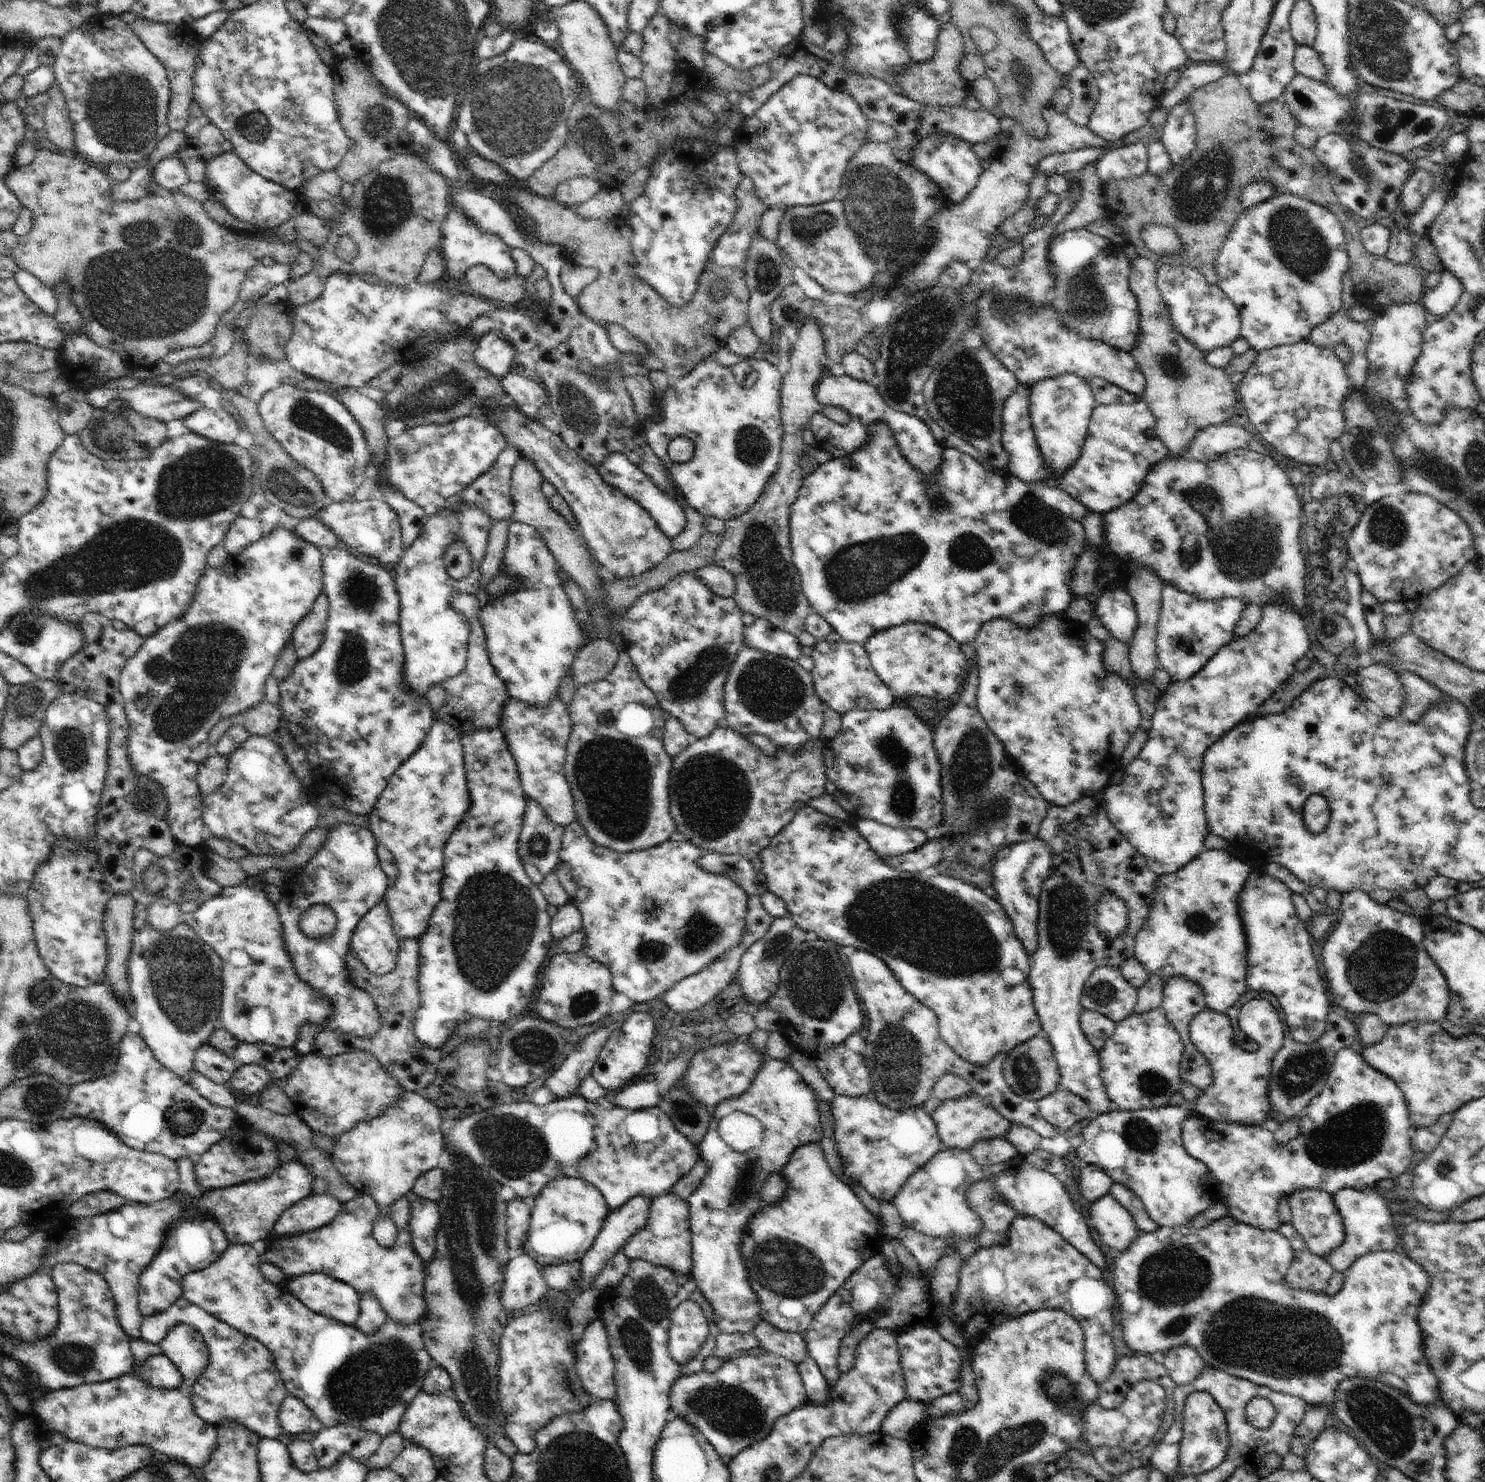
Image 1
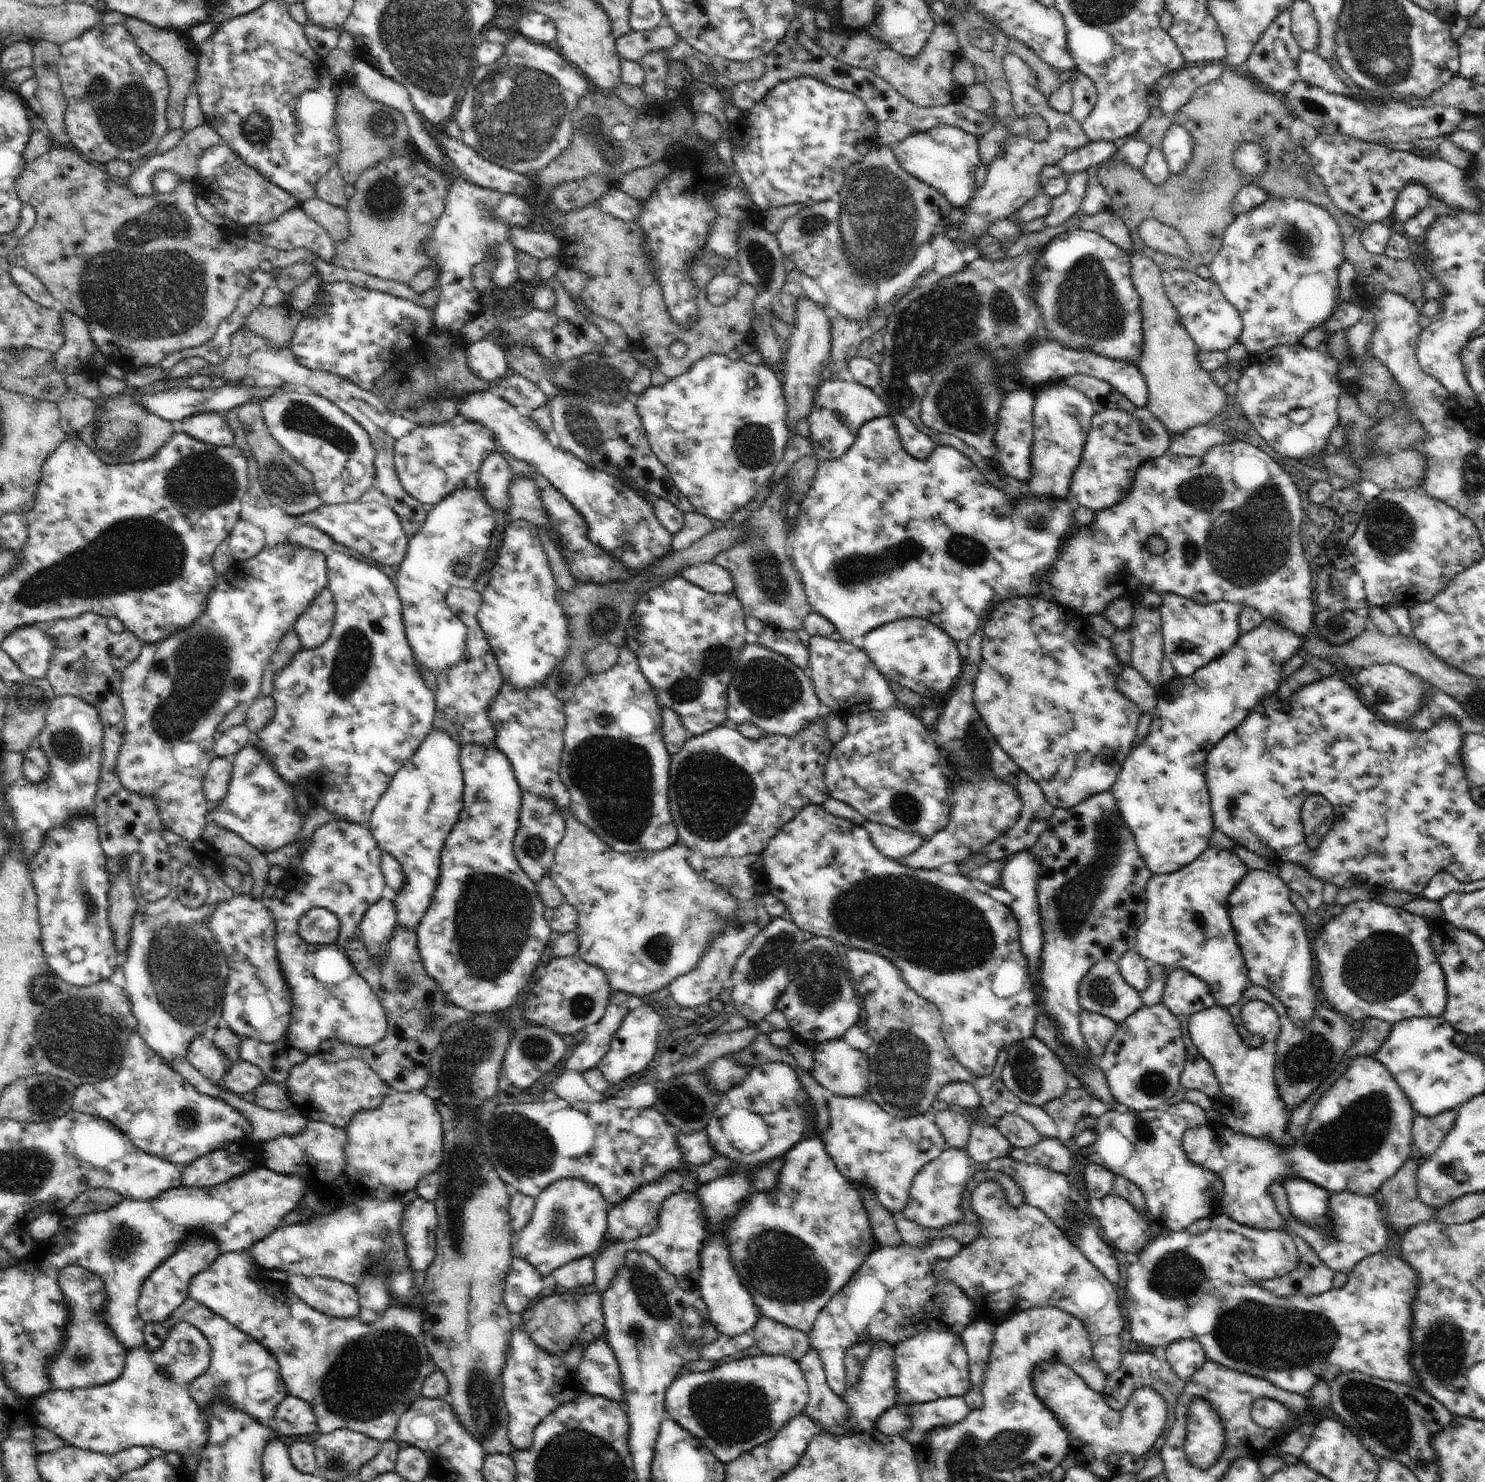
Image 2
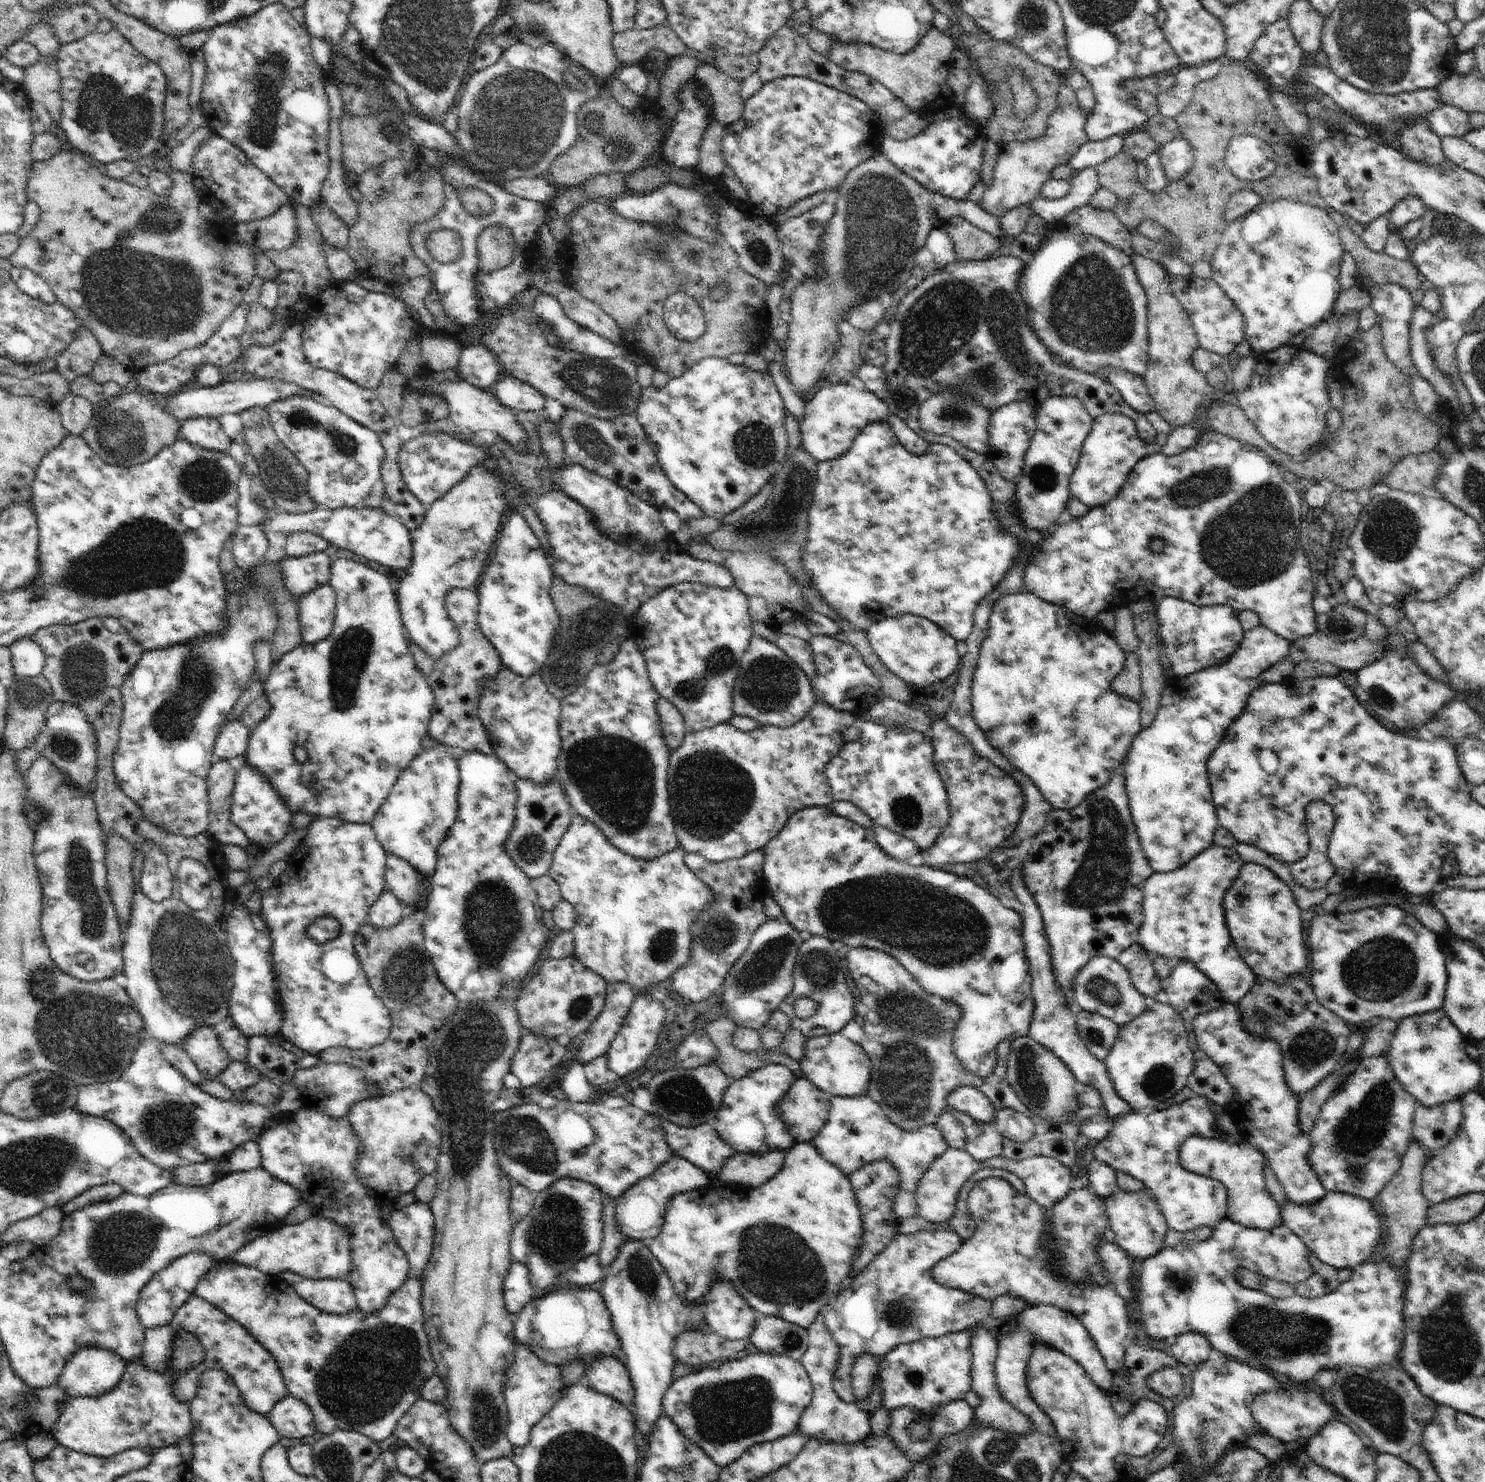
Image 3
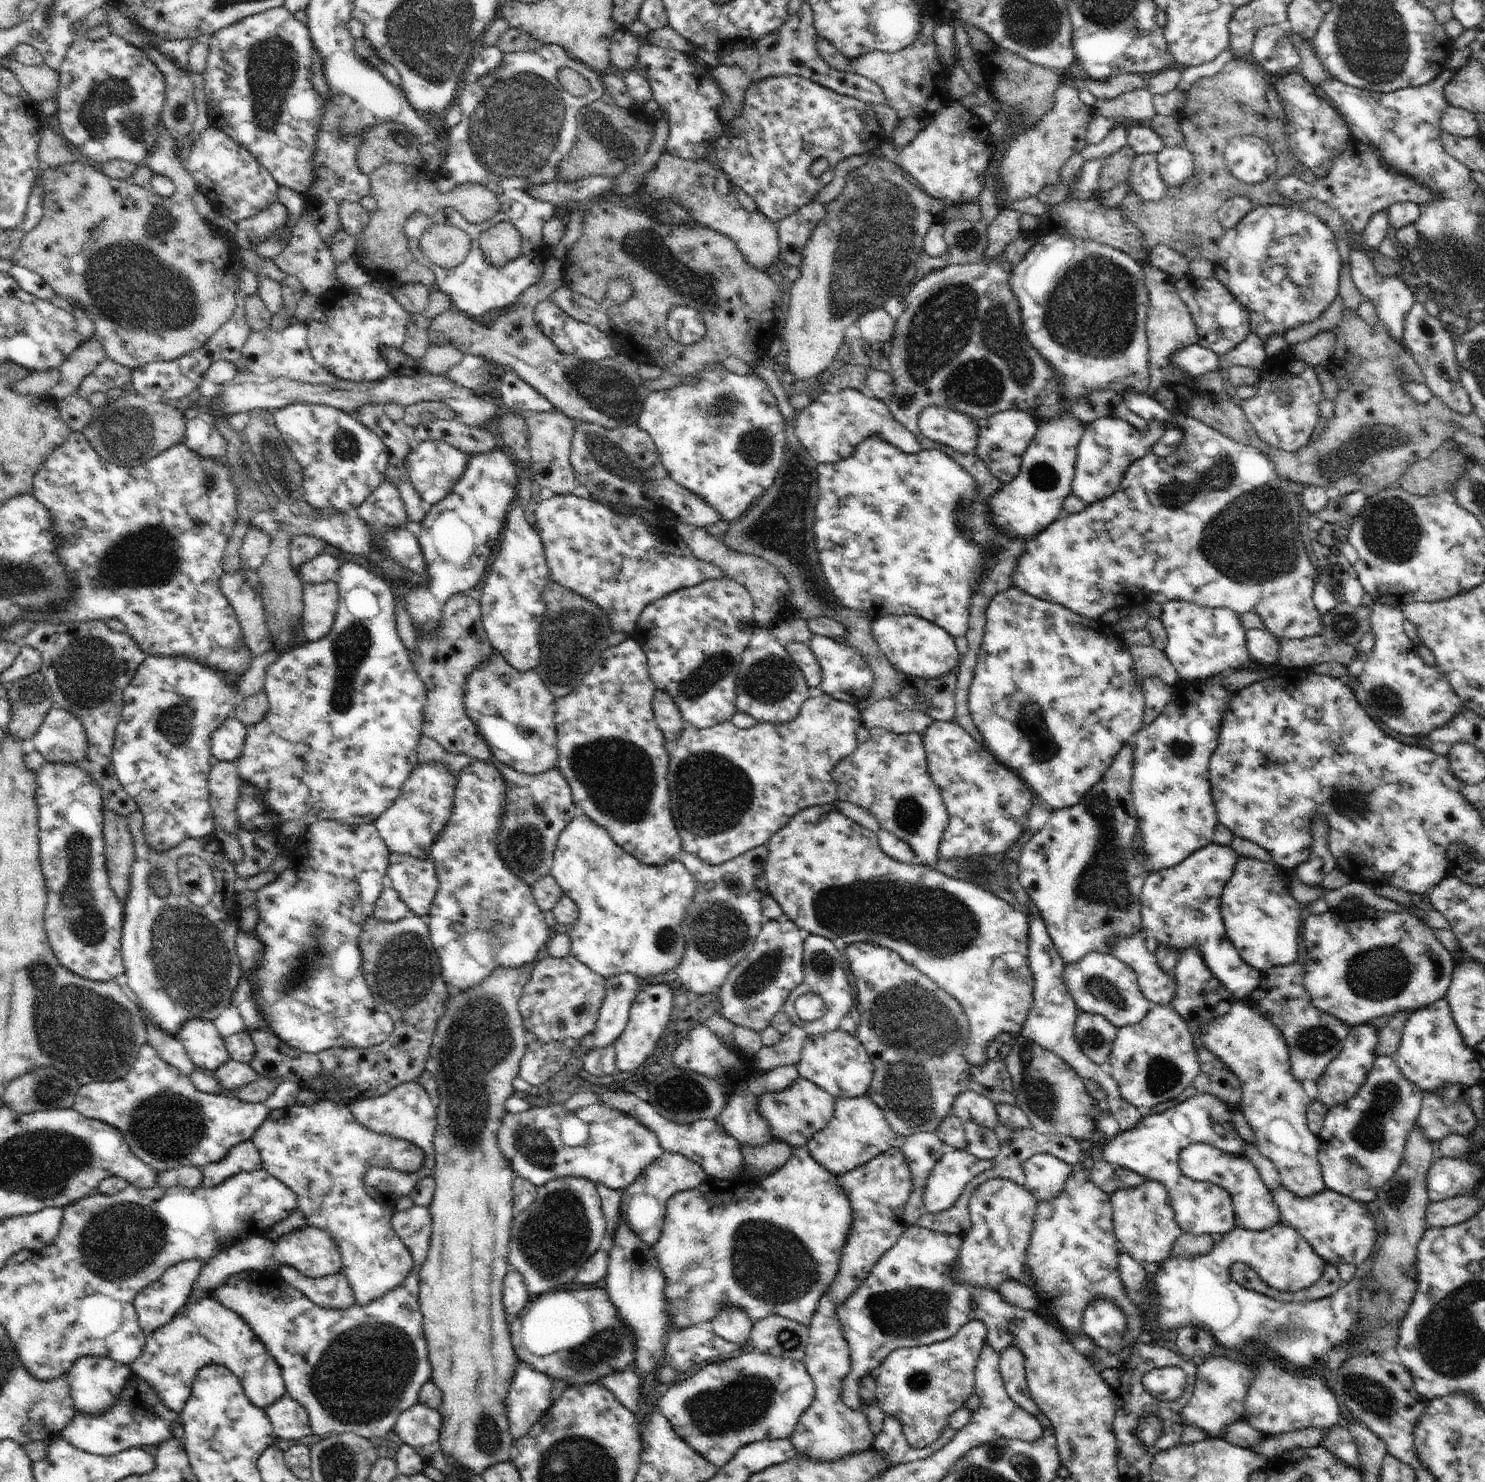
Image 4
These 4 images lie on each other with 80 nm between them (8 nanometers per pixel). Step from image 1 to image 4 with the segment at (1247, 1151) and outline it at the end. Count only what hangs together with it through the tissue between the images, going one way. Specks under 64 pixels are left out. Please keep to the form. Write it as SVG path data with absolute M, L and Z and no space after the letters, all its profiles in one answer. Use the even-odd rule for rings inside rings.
M1393 1055L1377 1056L1367 1074L1366 1082L1356 1096L1346 1104L1328 1109L1322 1130L1316 1135L1319 1142L1317 1159L1321 1164L1326 1189L1367 1206L1375 1200L1380 1188L1394 1176L1402 1162L1407 1136L1417 1122L1423 1095L1423 1092L1401 1073ZM1192 1143L1179 1156L1180 1170L1195 1181L1208 1181L1225 1188L1232 1197L1236 1224L1244 1230L1263 1231L1280 1224L1280 1211L1271 1192L1262 1183L1258 1170L1246 1156L1236 1156L1222 1152L1213 1146Z

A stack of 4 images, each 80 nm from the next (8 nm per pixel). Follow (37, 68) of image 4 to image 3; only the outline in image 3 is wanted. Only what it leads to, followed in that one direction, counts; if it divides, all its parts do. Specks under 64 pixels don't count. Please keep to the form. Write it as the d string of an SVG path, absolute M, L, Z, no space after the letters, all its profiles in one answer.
M42 57L31 67L24 69L22 86L32 101L43 104L50 112L53 121L59 122L62 114L62 99L59 93L61 76L56 58Z

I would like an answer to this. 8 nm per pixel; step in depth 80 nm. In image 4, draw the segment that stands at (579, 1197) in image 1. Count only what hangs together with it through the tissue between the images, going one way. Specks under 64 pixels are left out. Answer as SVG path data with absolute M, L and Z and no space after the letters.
M562 1177L537 1188L536 1200L514 1218L508 1262L524 1277L530 1298L566 1288L575 1282L585 1262L599 1249L607 1222L595 1182L582 1177Z

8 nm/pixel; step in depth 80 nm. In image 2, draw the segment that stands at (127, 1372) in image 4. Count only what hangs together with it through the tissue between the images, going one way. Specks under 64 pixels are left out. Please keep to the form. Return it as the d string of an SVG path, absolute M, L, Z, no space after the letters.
M78 1265L64 1267L57 1283L65 1296L71 1323L67 1326L64 1350L48 1367L52 1390L73 1391L113 1383L122 1374L128 1351L113 1338L109 1326L101 1319L107 1297L104 1283L92 1271Z

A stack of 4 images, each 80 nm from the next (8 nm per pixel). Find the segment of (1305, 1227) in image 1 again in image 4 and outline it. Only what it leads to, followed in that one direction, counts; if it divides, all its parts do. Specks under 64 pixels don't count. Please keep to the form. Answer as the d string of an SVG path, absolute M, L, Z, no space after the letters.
M1240 999L1233 1002L1227 1015L1205 1024L1200 1034L1205 1047L1220 1057L1220 1060L1223 1060L1223 1063L1228 1065L1228 1068L1233 1070L1240 1079L1243 1090L1239 1100L1239 1104L1243 1107L1240 1116L1246 1118L1248 1124L1254 1129L1257 1138L1255 1146L1261 1154L1275 1164L1281 1176L1281 1184L1293 1195L1299 1197L1312 1196L1326 1189L1321 1164L1317 1159L1319 1142L1317 1136L1310 1132L1307 1125L1307 1108L1311 1099L1306 1095L1302 1083L1292 1072L1289 1044L1284 1033L1246 999Z

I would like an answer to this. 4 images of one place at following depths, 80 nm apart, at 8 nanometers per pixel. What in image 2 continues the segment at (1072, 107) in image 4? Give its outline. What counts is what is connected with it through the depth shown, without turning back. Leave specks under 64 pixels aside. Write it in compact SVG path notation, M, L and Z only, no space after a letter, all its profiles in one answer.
M1048 107L1048 116L1050 124L1046 140L1035 143L1026 137L1009 136L1002 142L1000 154L988 166L985 183L972 195L964 208L965 220L961 221L961 226L956 229L947 227L947 222L943 222L942 227L948 231L945 233L952 236L953 243L959 246L960 250L967 247L975 248L975 240L987 232L987 226L991 222L1007 219L1041 192L1039 176L1046 165L1056 165L1067 154L1090 142L1082 130L1081 122L1070 113L1061 113Z

